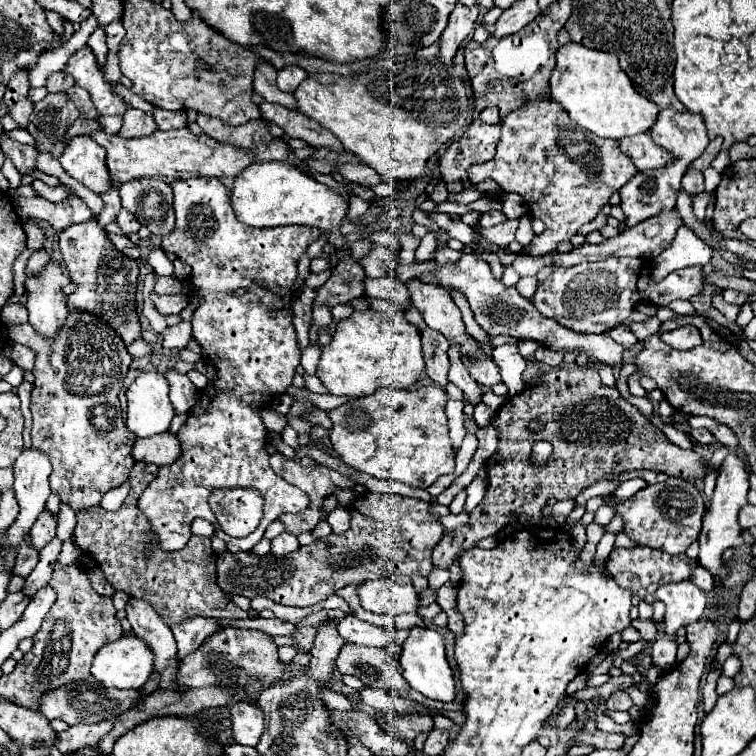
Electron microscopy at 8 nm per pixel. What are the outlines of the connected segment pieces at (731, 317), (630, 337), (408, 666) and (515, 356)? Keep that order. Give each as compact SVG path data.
M717 292L715 296L713 296L713 306L729 320L729 322L735 322L737 320L737 314L739 314L739 306L735 306L735 304L727 304L725 300L723 300L723 294L721 292Z
M617 326L617 328L613 328L613 330L609 332L609 336L613 336L613 340L615 340L617 344L623 344L625 348L631 348L633 344L637 344L635 334L633 334L627 326Z
M413 628L409 638L403 644L401 654L401 666L403 666L403 678L409 682L409 686L417 692L421 692L425 698L431 698L435 702L453 702L455 698L455 678L453 670L445 656L445 644L443 636L437 630L425 630L425 628Z
M505 344L505 346L493 348L493 360L499 366L503 384L509 388L509 396L519 394L525 388L521 382L521 374L527 366L527 360L519 354L517 346Z

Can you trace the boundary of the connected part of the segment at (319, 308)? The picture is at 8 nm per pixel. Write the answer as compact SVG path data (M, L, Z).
M317 304L313 306L313 324L317 328L321 326L329 326L333 322L333 316L331 316L331 308L327 304Z

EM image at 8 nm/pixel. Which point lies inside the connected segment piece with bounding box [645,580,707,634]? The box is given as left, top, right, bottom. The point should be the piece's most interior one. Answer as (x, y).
(685, 604)

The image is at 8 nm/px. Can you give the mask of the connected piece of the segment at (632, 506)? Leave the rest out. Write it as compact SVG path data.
M669 478L665 482L649 484L647 488L639 490L627 502L619 504L615 512L623 516L623 522L625 522L623 532L631 540L639 542L641 546L659 548L675 556L675 554L683 554L699 538L705 504L701 494L691 482L683 478Z

